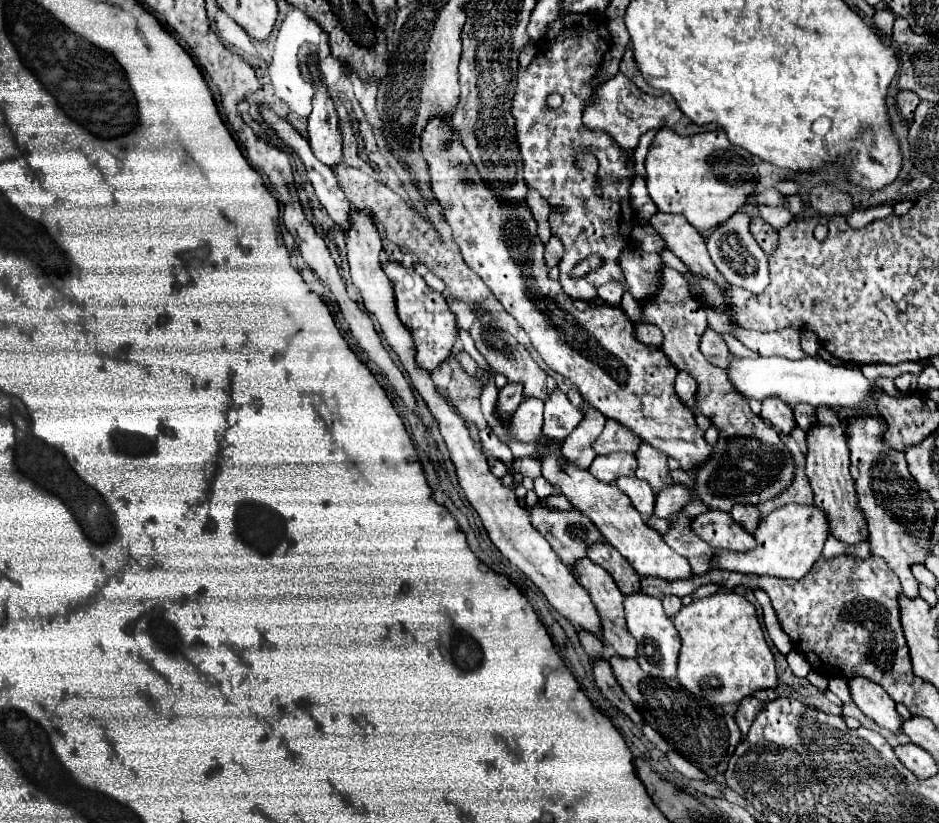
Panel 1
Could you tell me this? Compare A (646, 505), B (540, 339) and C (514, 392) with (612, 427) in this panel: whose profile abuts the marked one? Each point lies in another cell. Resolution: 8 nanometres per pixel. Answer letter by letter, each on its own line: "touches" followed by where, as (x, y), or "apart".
A: apart
B: touches (625, 427)
C: apart

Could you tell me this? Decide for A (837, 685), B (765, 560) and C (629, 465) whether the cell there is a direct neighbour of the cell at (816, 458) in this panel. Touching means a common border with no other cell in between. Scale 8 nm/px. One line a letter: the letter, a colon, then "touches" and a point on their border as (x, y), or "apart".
A: apart
B: touches (825, 516)
C: apart

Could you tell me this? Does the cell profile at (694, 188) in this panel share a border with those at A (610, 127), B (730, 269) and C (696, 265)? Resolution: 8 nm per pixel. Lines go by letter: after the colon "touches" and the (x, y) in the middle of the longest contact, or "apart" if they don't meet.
A: touches (686, 135)
B: touches (724, 221)
C: touches (684, 217)

